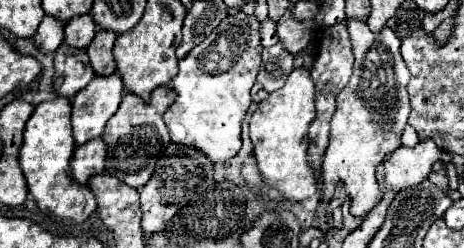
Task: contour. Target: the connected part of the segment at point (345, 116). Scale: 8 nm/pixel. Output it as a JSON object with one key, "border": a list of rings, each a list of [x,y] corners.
{"border":[[[348,18],[348,34],[356,62],[350,82],[336,96],[336,112],[330,122],[330,142],[322,164],[324,190],[316,210],[322,232],[326,232],[326,204],[338,182],[346,184],[346,194],[352,198],[350,212],[354,216],[366,216],[378,204],[382,190],[374,176],[376,166],[400,146],[400,136],[410,114],[406,92],[410,72],[400,56],[400,38],[390,28],[374,34],[366,22],[354,18]]]}

